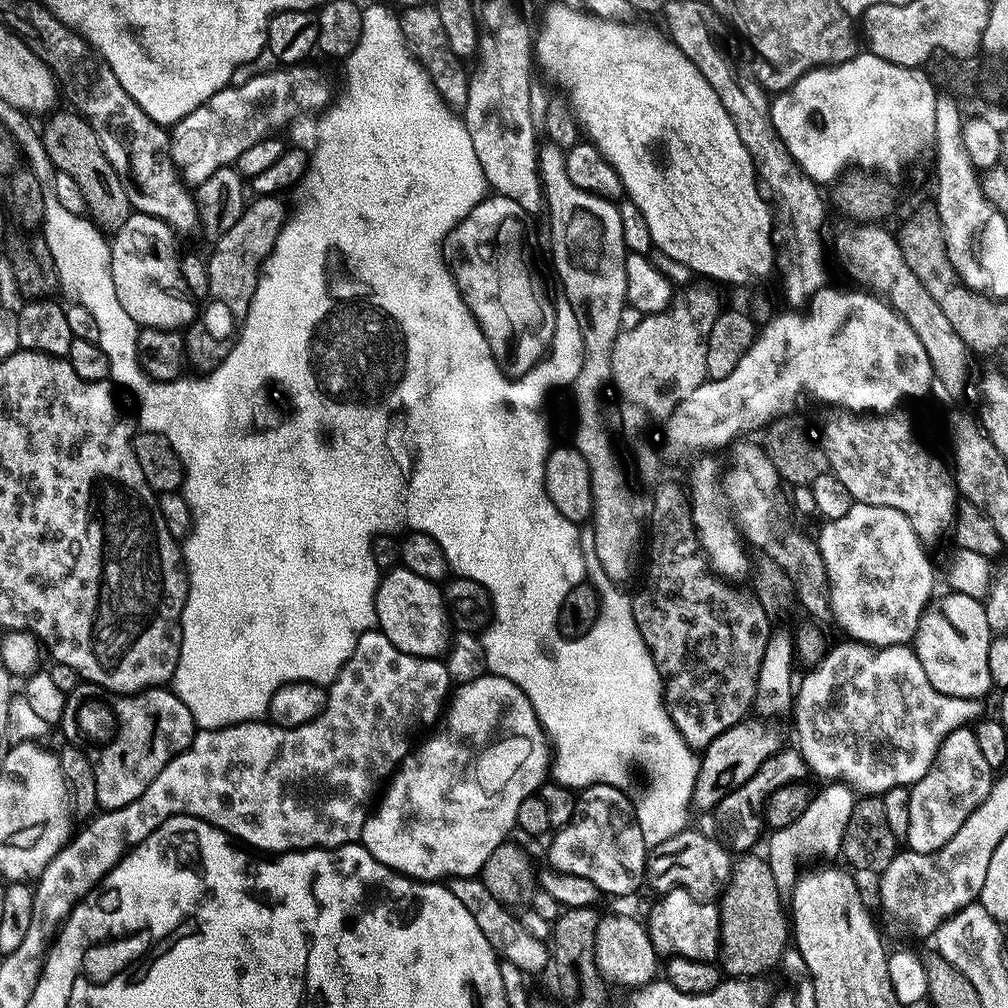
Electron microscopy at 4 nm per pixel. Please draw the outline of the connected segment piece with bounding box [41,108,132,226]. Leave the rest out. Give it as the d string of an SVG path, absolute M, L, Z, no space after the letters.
M65 109L53 111L46 118L49 118L46 124L41 127L43 144L50 155L50 160L57 171L70 174L74 182L78 183L86 198L89 215L95 223L101 226L124 224L132 213L132 207L117 171L107 161L101 143L98 142L98 136L94 134L93 128L86 123L83 116L74 110Z

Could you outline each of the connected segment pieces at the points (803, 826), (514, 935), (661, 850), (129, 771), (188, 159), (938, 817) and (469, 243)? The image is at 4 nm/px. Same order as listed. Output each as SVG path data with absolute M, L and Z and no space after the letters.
M828 782L820 793L809 799L806 810L802 810L802 818L790 822L790 826L775 829L768 840L766 859L770 866L770 874L774 874L774 882L778 882L781 894L787 893L798 879L796 859L799 856L837 856L841 855L842 838L846 834L846 826L850 822L850 814L854 814L858 796L848 784Z
M453 876L447 881L446 886L454 894L454 898L458 898L458 902L462 902L462 906L466 906L466 910L470 910L474 922L478 922L478 930L482 930L482 934L486 934L486 942L490 942L497 957L514 962L518 969L527 974L538 972L547 964L549 967L549 945L545 941L534 938L534 934L530 934L530 930L526 930L523 919L513 909L502 907L498 898L494 898L494 894L490 894L490 890L486 890L486 886L479 878Z
M692 831L674 834L674 838L666 838L662 846L647 853L646 884L657 894L679 890L701 898L716 898L728 885L734 863L729 849L719 839L711 840L704 832Z
M87 682L77 685L73 692L67 693L64 713L58 725L59 731L64 731L64 736L68 739L65 741L71 747L80 748L89 758L94 757L92 769L97 805L104 810L130 806L130 802L134 802L134 798L138 798L138 794L142 794L142 790L146 790L146 786L150 786L150 782L154 782L154 778L158 778L158 774L166 770L175 756L192 745L198 731L194 718L175 692L164 686L125 694L108 692L97 684Z
M276 66L273 72L252 76L245 84L223 88L202 106L198 106L186 118L173 125L169 140L171 156L181 172L181 179L190 186L198 186L214 174L214 170L235 165L238 154L250 146L262 142L267 136L279 133L299 112L316 112L327 109L333 103L332 84L316 68L307 66Z
M965 726L954 730L940 744L933 764L922 779L911 786L910 826L906 837L909 852L930 854L957 834L966 818L990 794L994 770L978 750L976 733Z
M492 194L474 206L444 239L444 261L452 269L462 298L479 322L492 353L513 377L523 376L544 359L556 333L556 306L532 265L524 221L522 206Z

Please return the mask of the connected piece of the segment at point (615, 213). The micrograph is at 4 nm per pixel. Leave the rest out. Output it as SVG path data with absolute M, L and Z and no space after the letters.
M544 142L539 145L537 154L537 170L540 172L540 184L543 188L543 203L546 205L546 215L548 214L548 240L552 243L552 264L556 267L556 276L560 279L563 296L570 302L570 306L574 310L574 318L578 318L578 330L582 330L582 346L584 347L584 357L582 358L582 370L578 370L578 378L570 386L572 392L572 400L576 403L576 440L574 446L582 454L582 458L586 458L588 468L592 471L592 496L594 505L594 517L590 525L594 532L594 543L597 547L598 559L602 562L602 567L612 580L623 582L628 580L636 572L636 559L642 556L642 540L640 544L640 535L645 535L646 521L649 519L650 504L646 499L643 500L638 493L632 489L632 484L628 481L628 472L624 469L624 464L620 461L620 456L616 453L616 444L612 441L613 434L620 431L620 412L617 405L610 399L608 401L608 392L610 396L610 385L612 384L612 355L614 354L614 344L618 338L618 334L625 327L624 324L624 308L628 304L628 295L626 294L626 258L628 257L628 248L623 240L622 218L619 217L620 209L613 201L603 200L600 196L590 194L586 190L582 190L578 186L574 186L574 182L570 182L570 174L566 174L566 158L564 157L565 149L559 148L551 142Z

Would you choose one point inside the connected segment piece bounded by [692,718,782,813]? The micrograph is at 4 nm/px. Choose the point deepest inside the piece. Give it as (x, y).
(732, 759)

